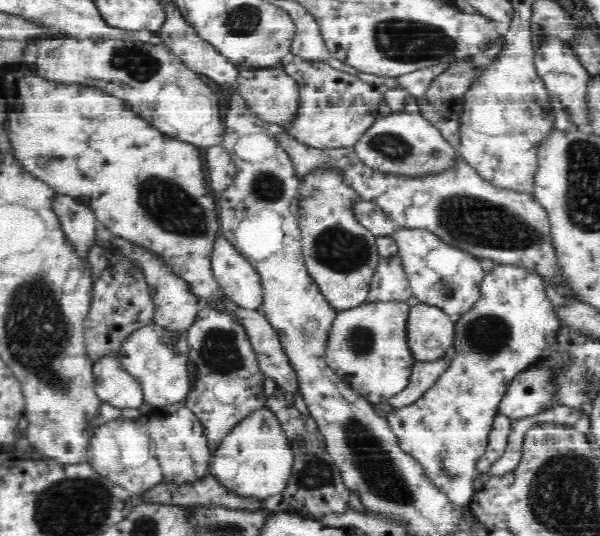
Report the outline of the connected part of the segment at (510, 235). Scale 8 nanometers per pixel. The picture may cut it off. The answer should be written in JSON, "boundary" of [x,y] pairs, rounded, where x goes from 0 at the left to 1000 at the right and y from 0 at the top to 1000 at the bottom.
{"boundary":[[[460,231],[447,241],[455,257],[465,263],[488,302],[497,328],[512,317],[540,304],[573,313],[582,326],[590,354],[595,354],[607,375],[625,377],[638,388],[660,414],[663,424],[700,425],[718,429],[743,453],[765,466],[788,474],[792,479],[820,485],[827,494],[847,494],[877,502],[907,522],[908,530],[943,550],[952,560],[973,560],[968,547],[957,539],[942,511],[940,496],[928,479],[928,463],[922,451],[918,414],[910,390],[887,368],[850,354],[825,353],[797,328],[777,300],[770,299],[757,321],[740,328],[720,330],[717,336],[663,336],[663,330],[643,330],[610,313],[603,300],[593,299],[585,276],[558,276],[545,295],[537,278],[528,278],[495,257],[483,254]]]}

